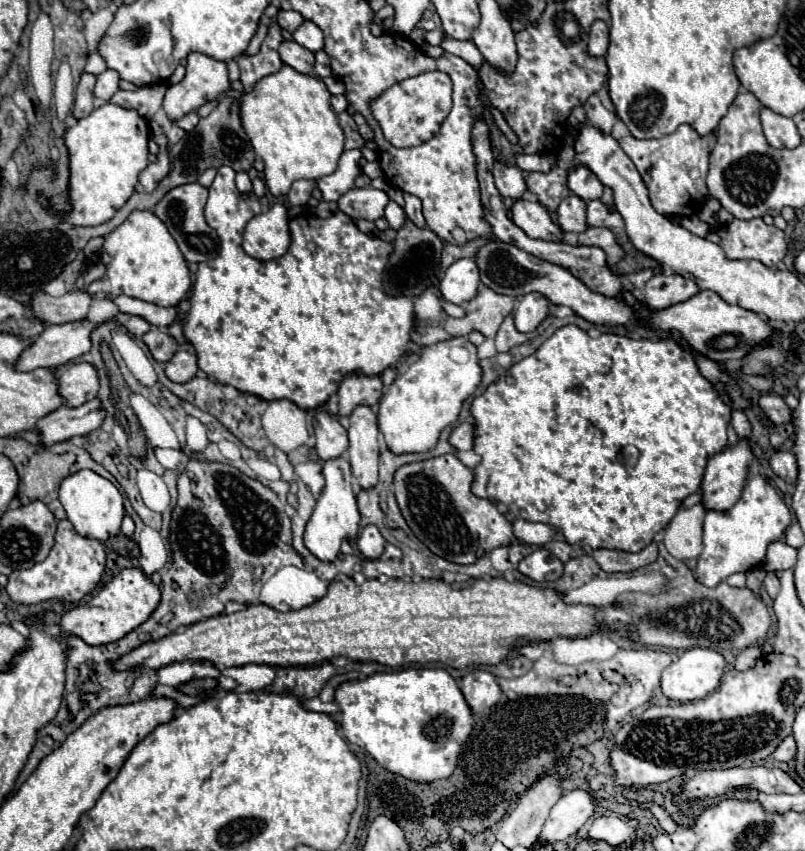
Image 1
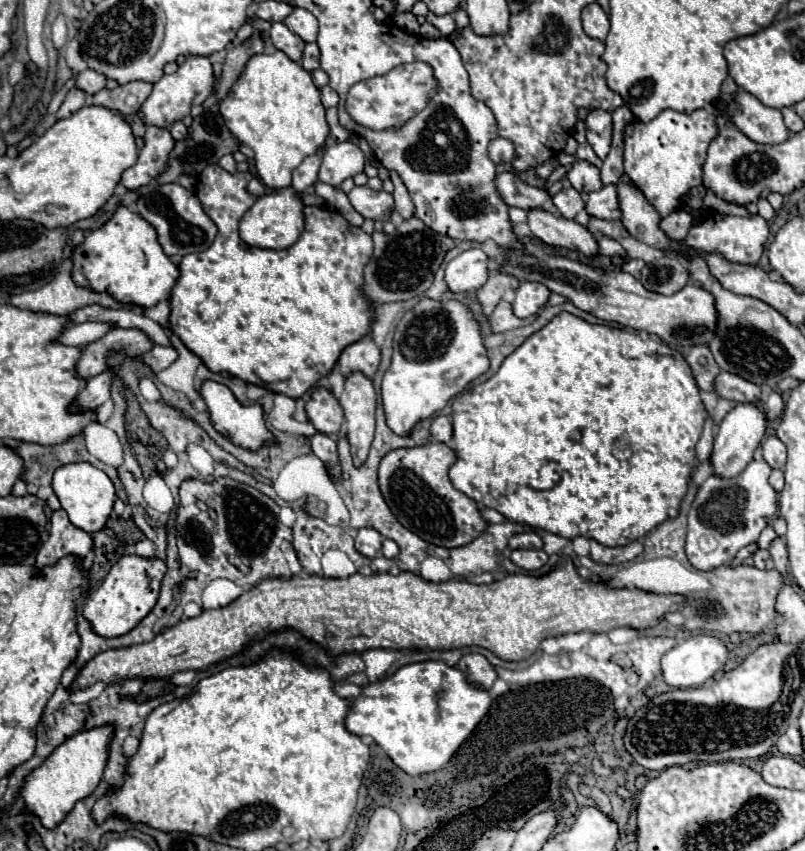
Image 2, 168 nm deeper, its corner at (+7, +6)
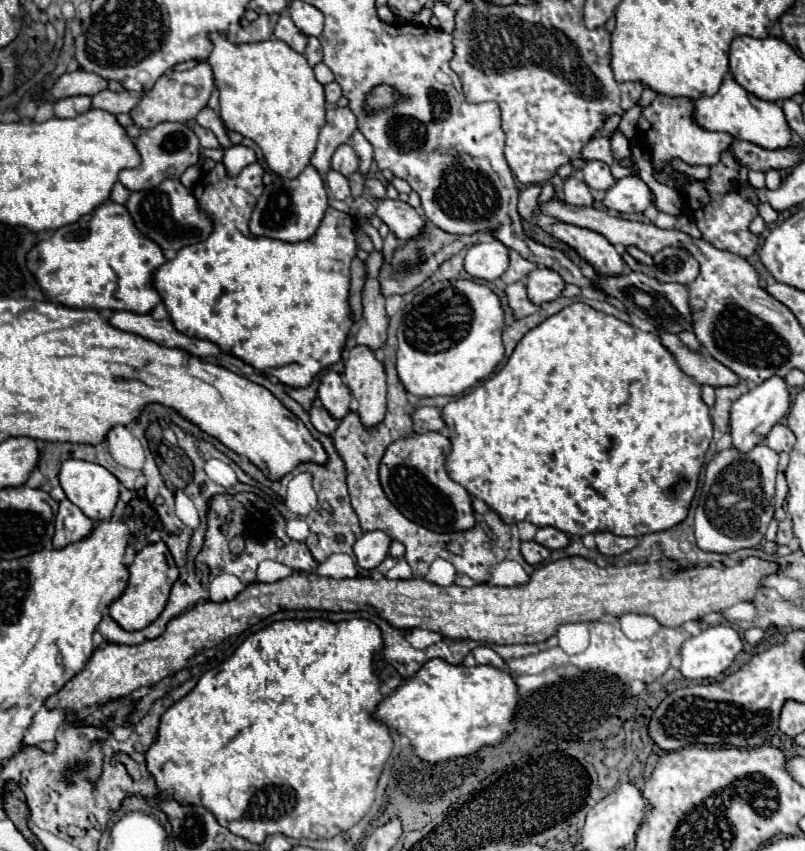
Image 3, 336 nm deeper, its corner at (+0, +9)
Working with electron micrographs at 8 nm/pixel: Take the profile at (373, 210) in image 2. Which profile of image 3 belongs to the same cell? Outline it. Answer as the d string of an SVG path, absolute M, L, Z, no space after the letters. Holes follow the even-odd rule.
M389 198L379 200L375 214L403 242L421 236L425 224L427 224L427 220L423 220L421 214L413 206L401 202L401 200L389 200Z

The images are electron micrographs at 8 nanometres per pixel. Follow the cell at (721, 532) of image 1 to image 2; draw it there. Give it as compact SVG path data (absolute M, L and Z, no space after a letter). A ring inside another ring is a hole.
M752 461L738 477L718 479L710 475L698 489L688 513L690 533L686 537L686 555L694 569L712 571L728 565L742 547L758 541L760 531L770 525L778 511L776 491L768 483L770 471L766 461Z

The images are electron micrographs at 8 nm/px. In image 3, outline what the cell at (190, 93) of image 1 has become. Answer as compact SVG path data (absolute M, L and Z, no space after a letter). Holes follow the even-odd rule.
M199 62L193 70L185 70L185 72L169 70L155 82L155 86L149 92L143 94L143 98L129 112L129 116L131 116L133 124L143 130L153 128L159 122L189 122L199 114L199 110L203 110L207 106L207 100L209 100L213 88L215 88L213 72L211 72L209 64L205 64L205 62Z

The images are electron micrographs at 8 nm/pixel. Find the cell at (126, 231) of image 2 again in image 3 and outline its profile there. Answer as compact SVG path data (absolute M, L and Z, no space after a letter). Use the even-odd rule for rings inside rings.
M115 202L101 204L87 222L79 220L75 224L55 230L49 238L37 242L29 252L29 272L33 272L39 290L49 302L65 304L71 308L93 308L113 312L127 310L137 314L149 314L161 302L161 296L151 286L153 272L161 264L165 264L161 248L153 240L145 238L135 228L129 212L125 212L125 208Z

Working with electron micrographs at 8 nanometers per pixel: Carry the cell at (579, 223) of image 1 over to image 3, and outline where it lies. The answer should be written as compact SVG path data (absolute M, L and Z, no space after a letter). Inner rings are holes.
M569 176L565 180L563 192L565 192L565 202L567 204L573 204L573 206L591 206L593 204L593 196L589 192L589 186L581 178Z

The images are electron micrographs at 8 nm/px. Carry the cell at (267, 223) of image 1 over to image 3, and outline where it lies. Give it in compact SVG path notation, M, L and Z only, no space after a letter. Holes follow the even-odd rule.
M311 164L293 180L285 180L281 184L269 184L265 186L249 222L249 230L255 236L267 236L283 242L301 242L311 238L325 212L327 212L327 188L325 188L325 178L313 168Z

